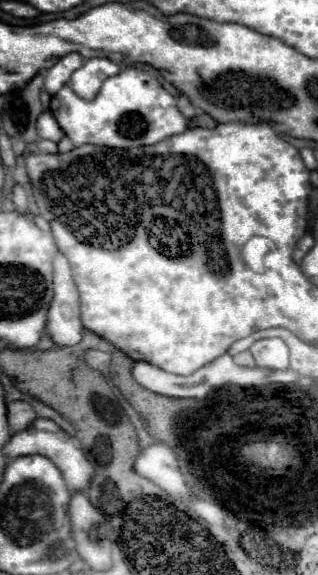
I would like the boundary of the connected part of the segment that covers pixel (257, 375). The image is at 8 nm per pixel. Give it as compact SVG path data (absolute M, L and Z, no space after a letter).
M224 353L224 355L218 357L216 361L204 365L202 369L198 369L198 371L194 371L192 375L186 375L186 377L174 375L174 373L166 373L166 371L158 369L158 367L146 363L146 361L136 361L134 367L132 367L132 375L134 375L134 379L136 379L142 387L146 387L146 389L150 389L150 391L154 391L154 393L158 393L158 395L178 397L178 399L184 399L184 397L204 399L204 397L208 397L210 391L222 389L222 387L226 387L226 385L238 385L238 387L262 385L262 383L266 383L266 381L264 381L264 379L266 379L266 373L268 373L266 369L258 369L258 367L254 367L254 369L238 367L228 353Z

